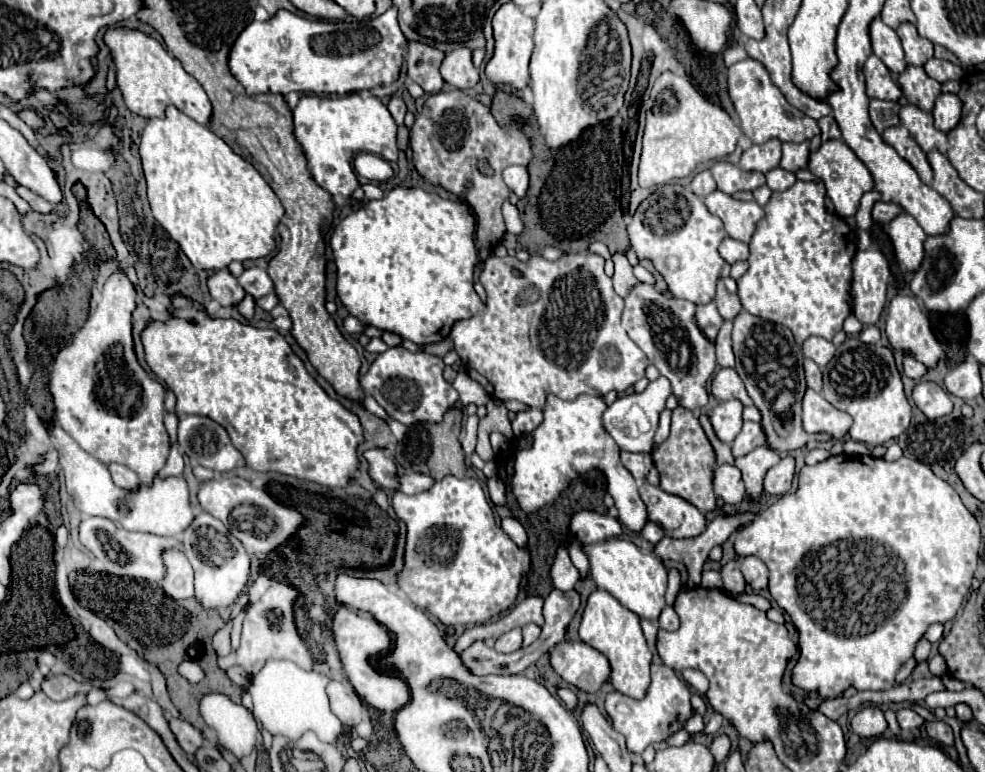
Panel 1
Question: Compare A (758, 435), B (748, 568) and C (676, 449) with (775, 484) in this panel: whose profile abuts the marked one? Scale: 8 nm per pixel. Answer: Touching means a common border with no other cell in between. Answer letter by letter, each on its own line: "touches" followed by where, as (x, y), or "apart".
A: apart
B: apart
C: apart

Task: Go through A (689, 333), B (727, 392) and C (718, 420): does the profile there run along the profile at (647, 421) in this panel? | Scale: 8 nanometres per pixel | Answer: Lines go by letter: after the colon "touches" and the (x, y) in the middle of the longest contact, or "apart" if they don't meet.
A: touches (668, 380)
B: apart
C: apart

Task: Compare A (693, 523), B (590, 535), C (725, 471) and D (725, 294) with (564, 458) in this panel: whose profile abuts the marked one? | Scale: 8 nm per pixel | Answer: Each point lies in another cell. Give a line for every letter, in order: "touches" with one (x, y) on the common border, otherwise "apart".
A: touches (642, 501)
B: touches (621, 523)
C: apart
D: apart

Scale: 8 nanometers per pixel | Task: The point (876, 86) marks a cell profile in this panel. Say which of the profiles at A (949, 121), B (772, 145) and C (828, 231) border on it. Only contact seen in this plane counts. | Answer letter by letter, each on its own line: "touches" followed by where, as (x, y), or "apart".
A: apart
B: apart
C: apart

